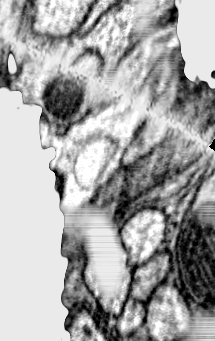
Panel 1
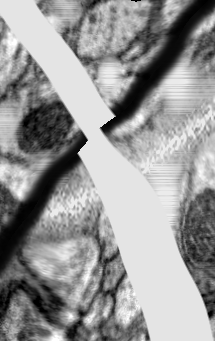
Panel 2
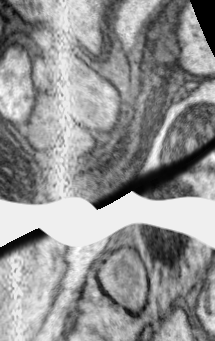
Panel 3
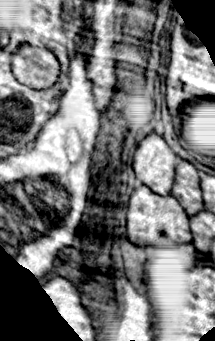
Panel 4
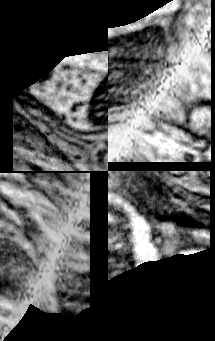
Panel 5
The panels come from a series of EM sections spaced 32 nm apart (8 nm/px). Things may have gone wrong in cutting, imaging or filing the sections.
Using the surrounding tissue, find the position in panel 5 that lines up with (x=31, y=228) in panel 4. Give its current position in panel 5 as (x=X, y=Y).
(x=123, y=256)

